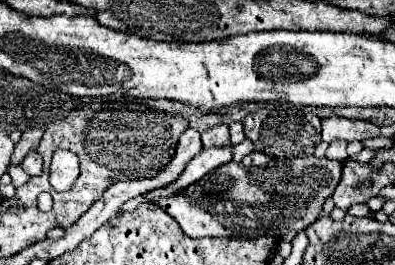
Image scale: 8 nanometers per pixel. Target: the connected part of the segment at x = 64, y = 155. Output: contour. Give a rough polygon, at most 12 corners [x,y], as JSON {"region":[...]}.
{"region":[[59,149],[51,159],[49,183],[57,191],[79,177],[75,153]]}

